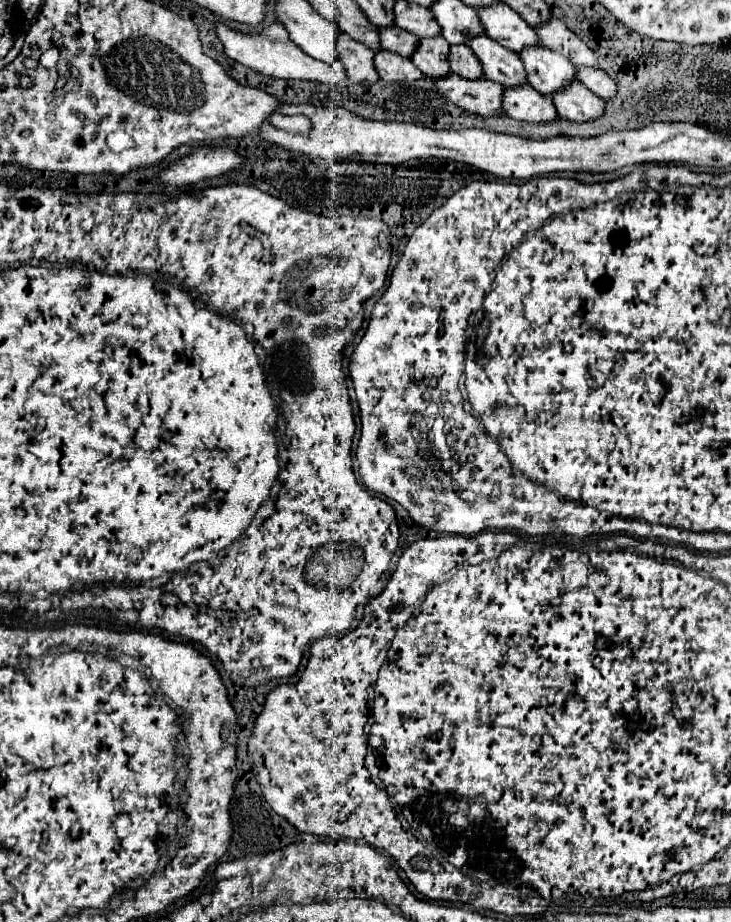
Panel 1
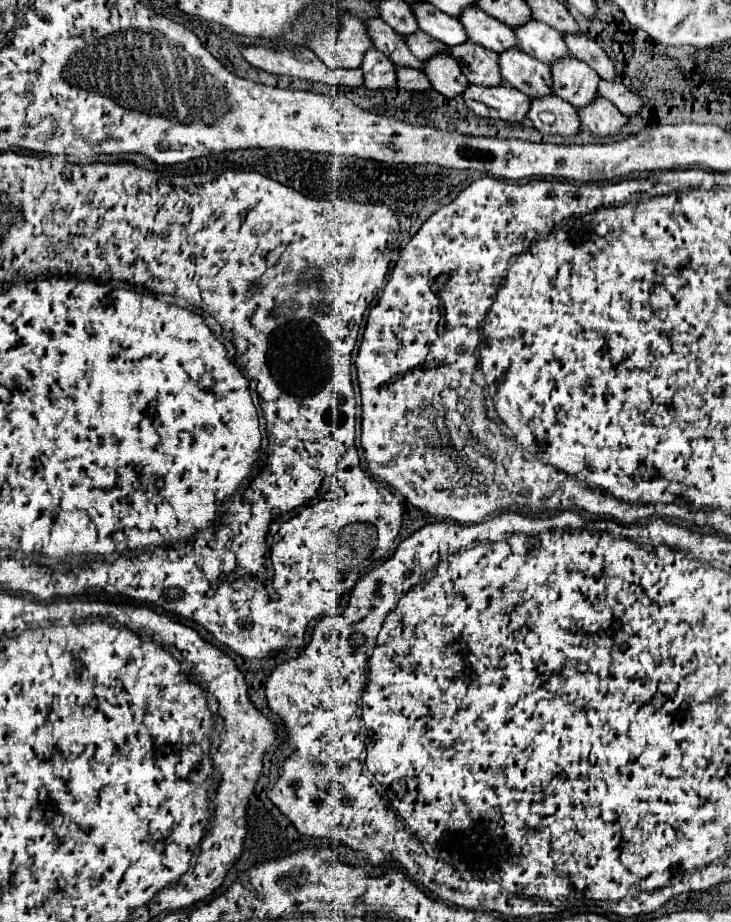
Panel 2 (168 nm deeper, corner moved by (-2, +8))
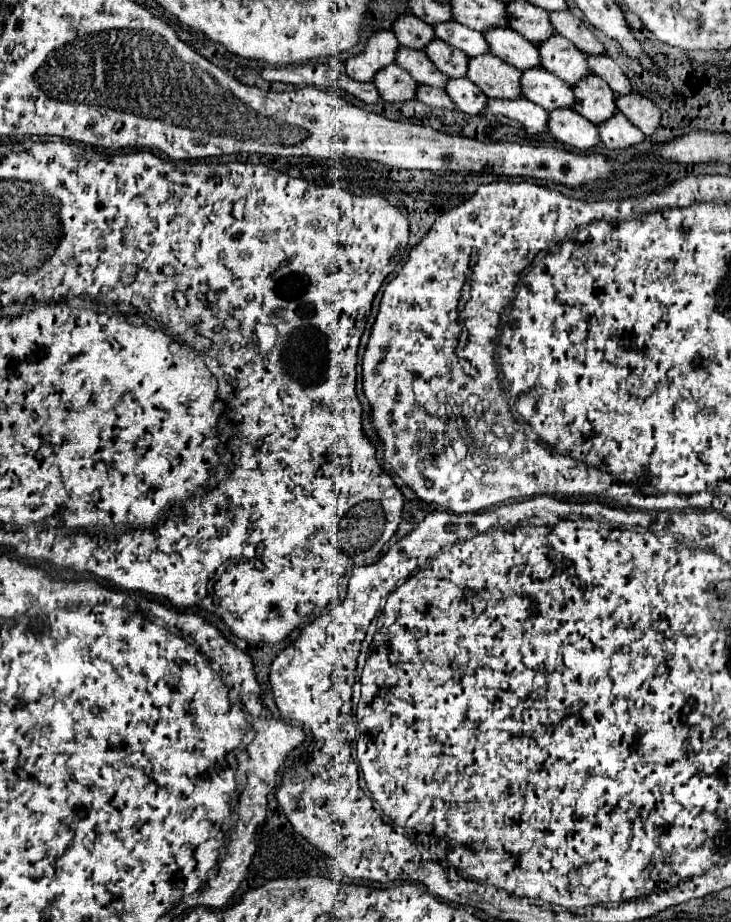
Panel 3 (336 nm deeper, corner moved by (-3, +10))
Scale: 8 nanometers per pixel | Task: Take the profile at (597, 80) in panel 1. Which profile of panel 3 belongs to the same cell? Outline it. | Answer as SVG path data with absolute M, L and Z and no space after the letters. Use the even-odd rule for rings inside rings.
M626 94L616 96L616 108L638 128L642 128L644 134L652 134L660 122L660 108L642 94Z

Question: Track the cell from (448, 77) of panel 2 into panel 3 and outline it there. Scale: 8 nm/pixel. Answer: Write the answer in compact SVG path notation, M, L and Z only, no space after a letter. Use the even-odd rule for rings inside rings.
M448 78L446 94L456 108L466 114L482 114L486 110L486 96L468 78Z

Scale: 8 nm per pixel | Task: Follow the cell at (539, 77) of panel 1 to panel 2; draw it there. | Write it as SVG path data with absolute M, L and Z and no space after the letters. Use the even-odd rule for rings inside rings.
M569 56L553 62L553 94L567 100L571 106L589 106L597 100L597 82L601 80L585 62Z

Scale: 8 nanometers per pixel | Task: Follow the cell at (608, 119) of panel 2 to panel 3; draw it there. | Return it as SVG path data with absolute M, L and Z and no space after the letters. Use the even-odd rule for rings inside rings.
M614 112L606 122L598 124L598 132L602 144L610 150L624 150L644 140L644 132L638 126L630 124L622 112Z

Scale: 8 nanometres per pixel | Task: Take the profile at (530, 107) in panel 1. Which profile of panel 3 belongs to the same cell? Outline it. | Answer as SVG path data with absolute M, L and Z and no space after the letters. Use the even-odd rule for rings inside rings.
M572 108L550 110L548 128L550 128L550 134L558 142L570 144L570 146L580 148L580 150L594 148L600 142L598 128Z

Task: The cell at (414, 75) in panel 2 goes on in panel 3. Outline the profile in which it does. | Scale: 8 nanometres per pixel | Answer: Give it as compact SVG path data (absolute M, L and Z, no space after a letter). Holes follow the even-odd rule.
M418 84L416 88L416 98L432 108L446 108L446 110L454 110L454 102L448 98L448 94L442 88L432 88L426 84Z

